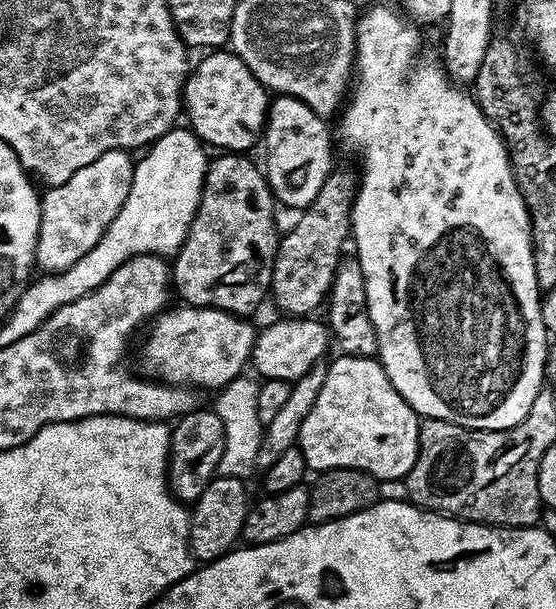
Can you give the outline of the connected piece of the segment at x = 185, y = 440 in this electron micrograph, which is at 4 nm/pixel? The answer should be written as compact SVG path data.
M196 409L182 416L171 427L171 452L167 458L167 485L171 494L184 505L194 504L205 493L207 484L216 478L218 462L225 449L225 428L213 409Z

